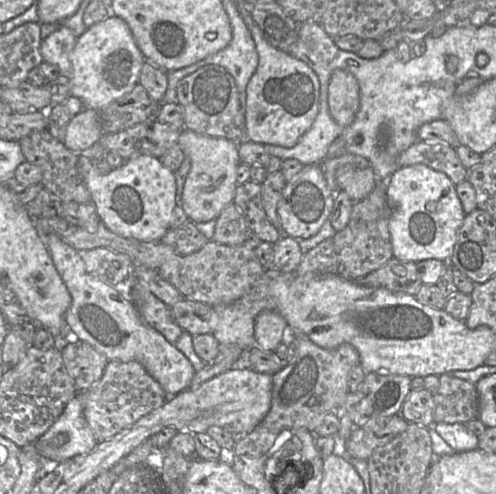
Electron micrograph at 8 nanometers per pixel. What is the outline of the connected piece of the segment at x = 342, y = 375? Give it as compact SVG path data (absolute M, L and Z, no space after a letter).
M290 333L290 339L297 341L298 355L293 363L273 375L271 407L260 426L271 431L304 428L313 433L313 429L327 413L340 410L349 392L349 372L354 366L360 365L360 356L358 351L347 343L325 349L304 334Z

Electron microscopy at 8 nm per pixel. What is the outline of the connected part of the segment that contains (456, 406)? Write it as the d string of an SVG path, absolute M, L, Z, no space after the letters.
M442 374L439 376L439 388L433 394L435 402L434 423L467 423L479 418L478 391L476 385L468 381Z

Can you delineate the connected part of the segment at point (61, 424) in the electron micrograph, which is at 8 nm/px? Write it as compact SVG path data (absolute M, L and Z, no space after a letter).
M77 394L34 445L43 459L61 463L91 452L98 443L84 417L81 397Z

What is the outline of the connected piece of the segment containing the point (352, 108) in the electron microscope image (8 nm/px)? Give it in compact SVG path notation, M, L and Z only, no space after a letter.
M337 69L332 73L328 87L329 112L341 127L351 125L360 108L360 88L348 71Z

